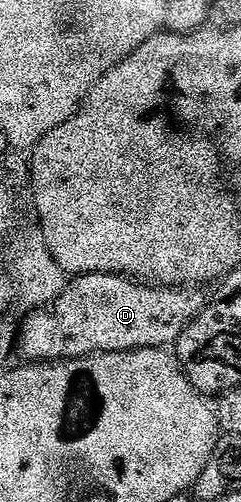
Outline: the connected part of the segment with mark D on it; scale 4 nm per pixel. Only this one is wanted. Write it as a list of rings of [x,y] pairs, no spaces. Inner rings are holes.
[[[114,273],[75,276],[52,307],[25,314],[16,345],[30,363],[75,361],[97,353],[131,353],[134,349],[166,349],[200,315],[208,303],[198,287],[163,287],[139,283]]]

